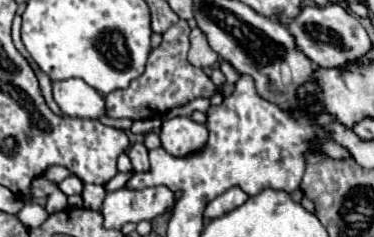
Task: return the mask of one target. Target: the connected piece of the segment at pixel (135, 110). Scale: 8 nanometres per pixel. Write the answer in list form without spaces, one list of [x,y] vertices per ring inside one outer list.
[[[179,20],[173,24],[167,32],[163,32],[163,42],[151,50],[147,68],[143,76],[135,78],[127,88],[109,92],[105,98],[105,114],[111,118],[131,118],[131,120],[145,120],[153,116],[161,116],[163,112],[187,104],[193,98],[209,98],[217,86],[209,80],[209,76],[201,70],[189,64],[187,52],[189,52],[189,34],[191,28],[185,20]]]

